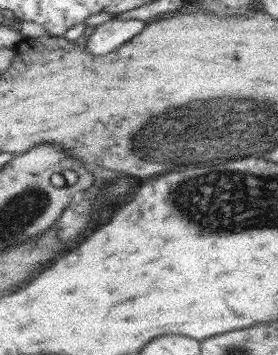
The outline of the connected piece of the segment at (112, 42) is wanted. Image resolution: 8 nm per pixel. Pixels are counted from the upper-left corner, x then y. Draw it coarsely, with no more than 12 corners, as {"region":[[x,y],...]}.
{"region":[[113,18],[84,40],[109,54],[139,36],[145,20]]}

